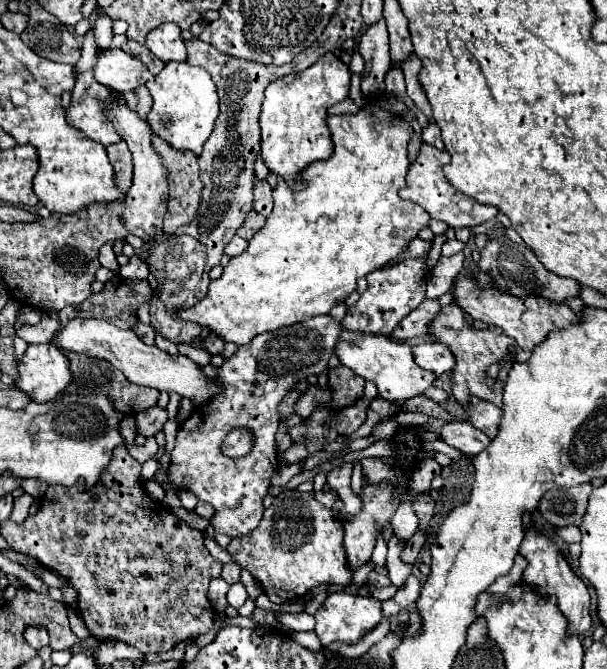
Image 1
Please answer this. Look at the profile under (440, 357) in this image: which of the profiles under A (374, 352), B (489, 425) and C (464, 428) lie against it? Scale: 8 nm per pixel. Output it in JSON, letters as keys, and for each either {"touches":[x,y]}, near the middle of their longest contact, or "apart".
{"A":{"touches":[419,366]},"B":"apart","C":"apart"}

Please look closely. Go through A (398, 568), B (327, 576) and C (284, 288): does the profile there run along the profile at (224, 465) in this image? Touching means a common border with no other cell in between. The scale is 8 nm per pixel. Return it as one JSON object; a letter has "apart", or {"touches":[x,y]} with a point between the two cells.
{"A":"apart","B":{"touches":[251,530]},"C":{"touches":[284,326]}}

